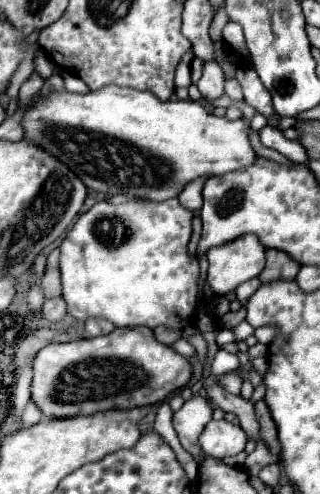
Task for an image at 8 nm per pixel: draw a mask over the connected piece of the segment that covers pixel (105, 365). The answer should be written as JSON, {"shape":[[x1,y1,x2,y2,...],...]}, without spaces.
{"shape":[[126,327,126,329,116,329,104,337,80,339,72,343,52,343,40,349,38,355,34,357,32,399,48,419,94,415,98,411,132,409,132,407,160,403,164,397,178,393,190,381,190,377,192,377,190,361,180,353,176,353,172,347,158,343,152,329]]}

